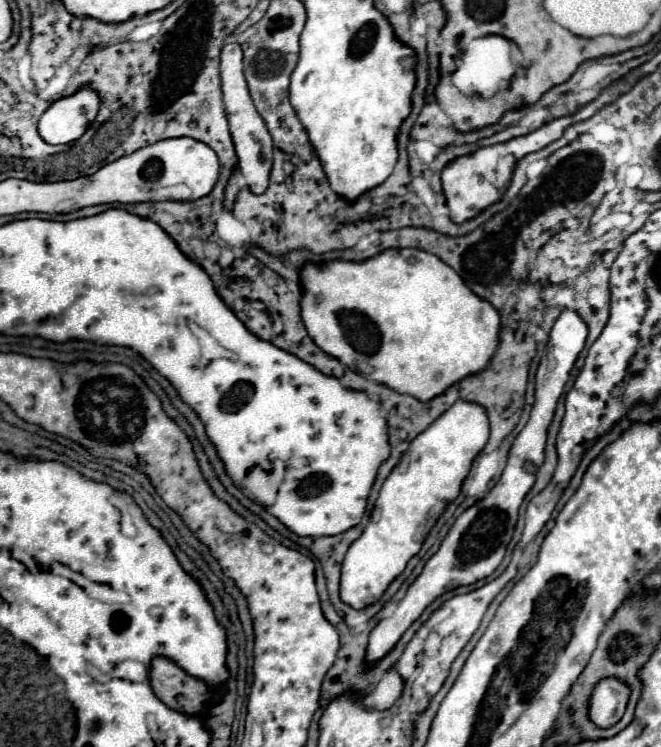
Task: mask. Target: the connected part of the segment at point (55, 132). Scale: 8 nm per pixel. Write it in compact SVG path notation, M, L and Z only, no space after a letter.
M84 84L72 96L56 100L38 122L38 132L48 144L68 144L80 138L96 118L100 106L98 92Z

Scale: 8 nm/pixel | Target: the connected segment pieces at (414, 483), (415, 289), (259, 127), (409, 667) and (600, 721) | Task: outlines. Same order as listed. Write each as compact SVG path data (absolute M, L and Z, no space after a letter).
M458 400L412 440L408 452L404 452L400 464L396 464L380 490L372 524L366 526L362 536L354 540L346 552L340 582L340 598L344 604L360 610L380 600L388 584L406 568L408 560L420 552L424 538L446 504L458 496L472 460L486 446L488 426L488 414L480 404Z
M390 248L384 250L368 260L362 262L348 262L348 260L328 260L322 264L314 264L314 262L306 262L300 270L300 280L302 280L302 320L304 326L308 330L308 336L312 336L314 344L318 348L322 348L324 352L328 352L330 356L336 356L342 364L346 364L348 368L360 372L362 376L368 376L380 384L386 384L388 388L400 392L400 394L410 394L416 396L422 402L428 402L430 398L442 394L446 388L450 388L454 382L476 374L480 370L484 370L484 366L488 364L488 360L492 358L496 346L498 346L498 330L500 330L500 316L496 312L496 308L492 308L486 300L480 300L462 280L460 276L448 268L448 264L444 264L438 256L424 252L420 248Z
M238 42L224 44L222 56L220 56L220 78L222 78L224 110L226 110L226 118L230 124L230 134L232 134L232 142L236 148L240 172L244 174L250 190L254 194L262 194L268 186L268 176L272 168L272 136L250 98L244 72L242 72L242 48Z
M414 638L414 640L408 644L406 652L400 656L400 660L398 660L396 666L394 666L404 680L408 680L408 678L414 674L414 670L416 670L416 664L418 664L418 640L420 640L420 638Z
M618 680L600 682L592 694L590 718L602 728L616 724L624 714L628 694L630 694L630 690Z

